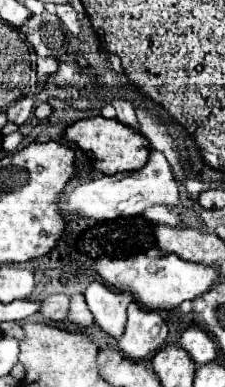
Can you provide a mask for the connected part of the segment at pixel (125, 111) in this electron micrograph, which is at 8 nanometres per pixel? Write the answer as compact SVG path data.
M115 99L115 101L113 101L113 107L115 107L115 111L117 111L117 119L123 121L123 125L131 127L133 131L139 131L139 121L135 119L135 109L133 109L133 105L131 105L129 101L125 101L125 99Z

